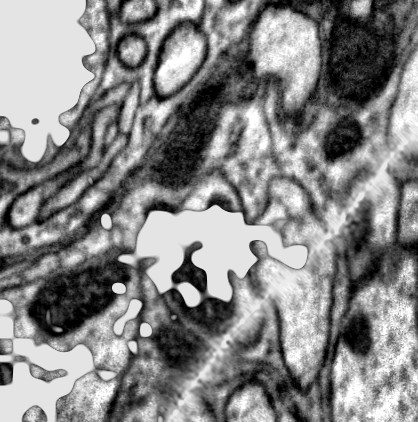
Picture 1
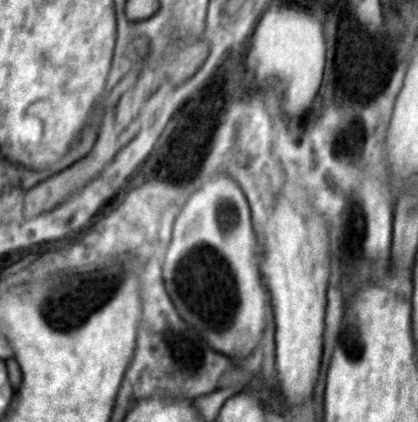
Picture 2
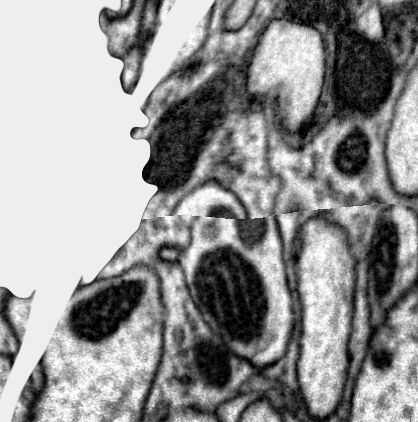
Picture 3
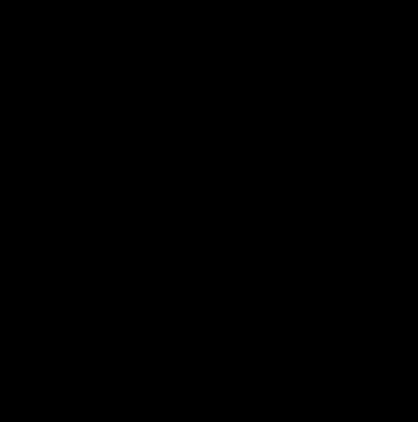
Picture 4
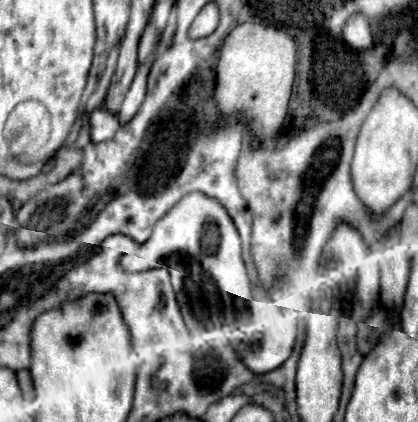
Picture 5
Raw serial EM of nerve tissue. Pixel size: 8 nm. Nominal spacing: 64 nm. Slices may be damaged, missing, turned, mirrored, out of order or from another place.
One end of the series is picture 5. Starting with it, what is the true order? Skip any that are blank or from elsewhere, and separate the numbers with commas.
5, 3, 2, 1

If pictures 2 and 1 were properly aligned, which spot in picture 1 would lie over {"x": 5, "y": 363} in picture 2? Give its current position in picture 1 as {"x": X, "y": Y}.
{"x": 0, "y": 368}

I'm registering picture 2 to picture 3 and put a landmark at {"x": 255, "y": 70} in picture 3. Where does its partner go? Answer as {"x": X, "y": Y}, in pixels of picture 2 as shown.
{"x": 252, "y": 63}

